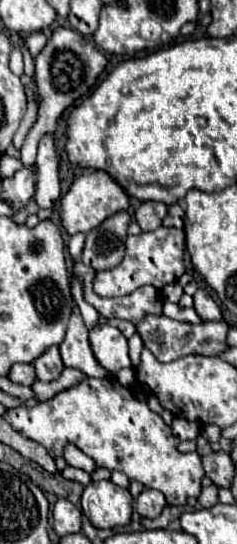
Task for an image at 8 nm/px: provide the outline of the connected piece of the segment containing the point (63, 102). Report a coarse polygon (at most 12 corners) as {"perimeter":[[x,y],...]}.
{"perimeter":[[56,28],[36,62],[38,118],[22,148],[90,94],[106,56],[72,28]]}

